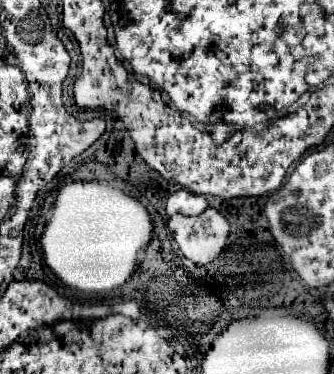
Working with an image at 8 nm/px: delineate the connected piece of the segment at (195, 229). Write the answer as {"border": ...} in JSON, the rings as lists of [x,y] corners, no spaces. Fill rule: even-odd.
{"border":[[[211,207],[195,217],[169,217],[167,229],[173,233],[181,253],[197,265],[211,263],[225,249],[229,235],[227,219]]]}

